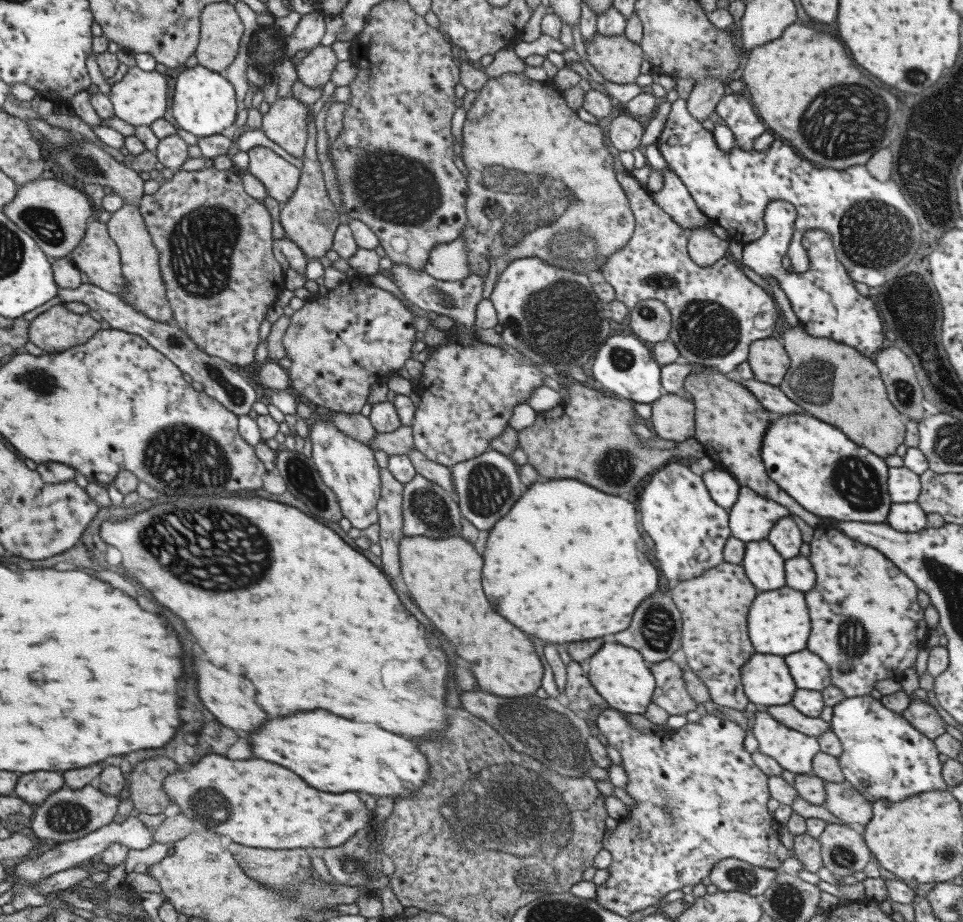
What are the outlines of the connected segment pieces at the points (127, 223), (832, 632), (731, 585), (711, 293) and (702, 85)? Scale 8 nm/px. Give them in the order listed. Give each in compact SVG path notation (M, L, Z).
M123 203L121 208L111 213L109 220L106 222L106 229L111 240L118 248L121 274L126 280L126 289L117 296L123 302L132 306L135 312L141 312L143 316L147 316L150 320L166 323L170 318L173 318L173 314L167 302L165 287L160 277L158 252L155 250L147 232L138 205Z
M816 527L809 542L808 562L816 574L815 585L804 593L809 610L810 635L805 649L823 660L830 670L830 684L844 695L863 696L876 688L876 682L885 679L900 680L903 670L914 666L917 651L925 646L929 626L924 621L924 608L917 602L917 588L881 552L855 542L833 530Z
M721 562L709 570L701 573L701 576L693 580L679 581L679 584L671 590L671 600L679 610L683 622L683 630L680 634L680 649L685 653L686 666L693 671L695 676L706 686L710 700L722 707L727 707L736 711L742 711L746 716L747 730L745 735L752 733L754 713L759 709L758 706L748 701L743 692L742 682L740 681L740 668L747 663L747 660L754 654L751 642L747 638L747 608L751 600L755 598L755 588L747 580L744 568L739 564L729 564Z
M615 172L615 179L627 197L634 218L634 229L625 246L612 252L600 266L604 281L613 287L614 299L622 302L628 310L640 300L660 300L670 314L668 340L677 347L680 356L693 366L703 365L724 375L732 375L734 368L746 360L749 344L754 340L769 337L775 330L775 322L780 314L771 292L747 279L741 268L728 262L725 257L717 259L711 266L697 266L686 251L687 230L674 223L670 216L653 202L651 194L641 188L628 172Z
M706 76L694 82L691 92L686 99L686 110L697 122L703 122L714 111L721 96L728 90L724 83Z

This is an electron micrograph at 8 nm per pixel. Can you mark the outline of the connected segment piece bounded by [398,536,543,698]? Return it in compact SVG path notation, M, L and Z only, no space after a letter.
M402 536L398 544L398 561L403 584L417 608L455 646L457 656L471 664L471 674L481 691L507 698L535 698L543 664L533 652L527 636L495 614L491 604L485 600L479 582L481 556L473 546L459 536L447 539Z

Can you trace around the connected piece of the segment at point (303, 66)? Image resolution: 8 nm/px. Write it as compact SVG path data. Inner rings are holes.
M318 45L307 52L307 56L294 67L297 80L309 88L321 88L329 81L337 62L329 46Z

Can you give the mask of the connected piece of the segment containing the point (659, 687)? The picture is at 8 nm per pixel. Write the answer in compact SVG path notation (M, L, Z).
M663 660L649 665L654 678L654 691L651 703L662 708L667 714L685 715L696 710L696 702L686 691L680 666Z

